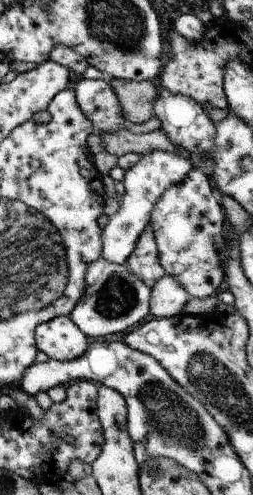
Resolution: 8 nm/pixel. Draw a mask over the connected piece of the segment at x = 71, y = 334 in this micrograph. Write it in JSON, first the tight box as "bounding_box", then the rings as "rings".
{"bounding_box":[36,316,88,362],"rings":[[[60,316],[40,324],[36,329],[36,344],[50,359],[71,362],[88,350],[85,335],[70,316]]]}

